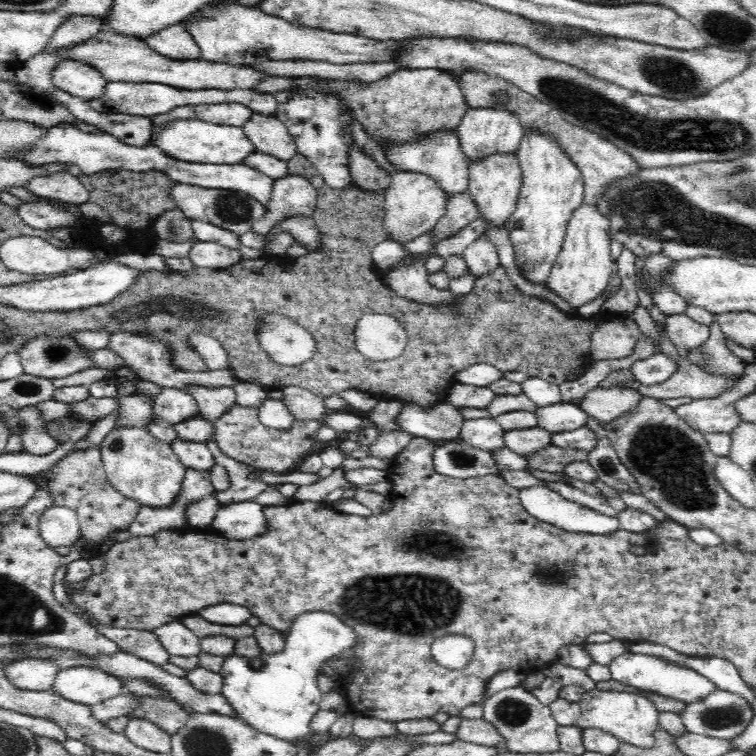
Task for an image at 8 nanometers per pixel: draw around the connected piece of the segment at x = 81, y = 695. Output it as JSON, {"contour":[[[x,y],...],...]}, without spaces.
{"contour":[[[82,666],[59,671],[52,690],[68,701],[88,707],[124,693],[123,682],[119,678],[95,673],[93,669]]]}

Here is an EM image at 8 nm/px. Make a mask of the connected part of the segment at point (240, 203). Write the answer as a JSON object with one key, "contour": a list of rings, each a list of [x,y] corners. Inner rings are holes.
{"contour":[[[178,183],[170,188],[170,195],[180,209],[190,220],[200,220],[212,224],[217,228],[242,235],[252,231],[253,225],[266,215],[266,207],[252,196],[238,190],[225,190],[222,188],[202,188],[190,184]]]}

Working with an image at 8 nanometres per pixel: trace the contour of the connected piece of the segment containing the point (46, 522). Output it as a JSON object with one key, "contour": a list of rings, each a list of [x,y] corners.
{"contour":[[[51,506],[42,512],[39,531],[50,547],[71,546],[81,537],[80,523],[75,510]]]}

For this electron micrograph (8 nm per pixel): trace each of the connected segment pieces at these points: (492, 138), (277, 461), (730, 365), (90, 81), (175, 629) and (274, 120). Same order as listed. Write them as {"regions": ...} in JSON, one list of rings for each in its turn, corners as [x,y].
{"regions":[[[[469,108],[456,131],[469,164],[490,154],[517,154],[524,134],[518,115],[512,111],[497,108]]],[[[234,405],[226,414],[223,414],[215,425],[215,440],[220,450],[236,460],[248,463],[254,468],[270,471],[276,474],[292,472],[301,460],[314,452],[317,445],[313,437],[320,430],[322,421],[295,420],[292,430],[275,430],[264,426],[259,419],[259,409],[256,407]]],[[[720,327],[720,332],[709,332],[708,340],[703,344],[702,353],[704,353],[702,370],[714,375],[742,378],[747,363],[727,347],[727,338],[722,332],[722,327]]],[[[66,59],[56,66],[56,70],[52,70],[52,81],[62,91],[87,102],[92,98],[100,98],[108,84],[96,67],[70,59]]],[[[181,619],[172,620],[154,629],[154,635],[162,642],[162,647],[172,656],[198,656],[202,652],[201,639],[185,625]]],[[[253,111],[251,119],[243,124],[243,131],[256,151],[288,161],[297,154],[297,146],[288,127],[276,115]]]]}

